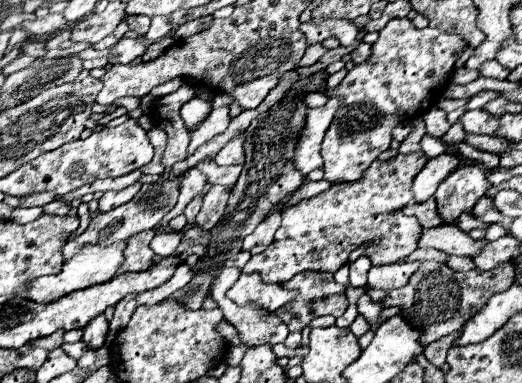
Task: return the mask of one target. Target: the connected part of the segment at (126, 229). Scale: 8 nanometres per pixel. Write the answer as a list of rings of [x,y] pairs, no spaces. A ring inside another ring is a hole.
[[[174,178],[174,180],[158,180],[156,182],[156,192],[152,190],[152,184],[144,184],[140,188],[140,192],[128,202],[128,204],[122,204],[110,212],[104,212],[104,214],[94,214],[92,216],[92,222],[88,226],[88,230],[84,234],[80,234],[78,238],[72,238],[66,242],[62,254],[64,258],[72,258],[78,250],[82,250],[82,246],[86,244],[100,244],[100,246],[110,246],[114,242],[120,242],[120,240],[126,240],[128,236],[136,234],[136,232],[142,232],[142,230],[148,230],[148,228],[154,228],[176,204],[176,198],[180,194],[180,182],[182,178]]]

